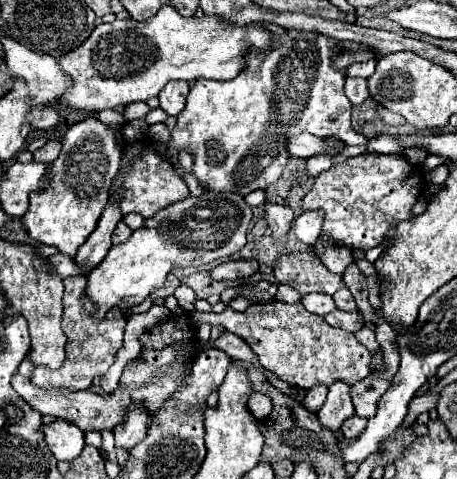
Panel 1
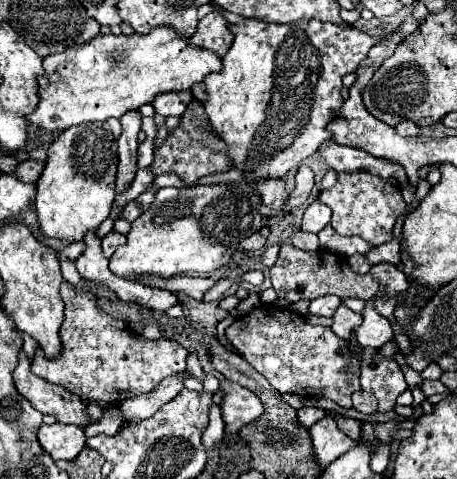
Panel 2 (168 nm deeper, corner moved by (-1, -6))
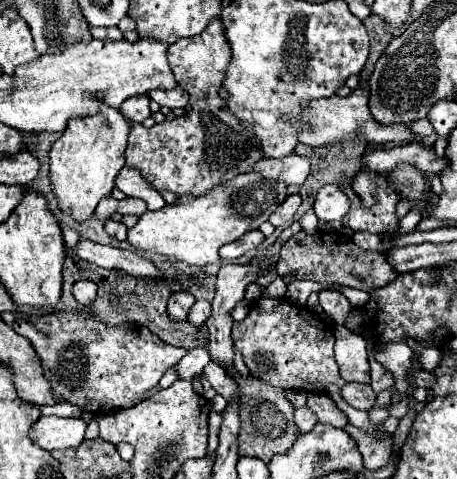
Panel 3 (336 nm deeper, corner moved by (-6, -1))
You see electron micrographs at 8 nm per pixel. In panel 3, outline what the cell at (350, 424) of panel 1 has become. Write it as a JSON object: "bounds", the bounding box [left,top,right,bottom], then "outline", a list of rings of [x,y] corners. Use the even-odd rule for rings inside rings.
{"bounds":[306,393,348,429],"outline":[[[310,393],[306,405],[316,413],[320,423],[328,423],[328,425],[340,427],[340,429],[344,429],[348,425],[348,417],[336,407],[336,403],[328,395]]]}

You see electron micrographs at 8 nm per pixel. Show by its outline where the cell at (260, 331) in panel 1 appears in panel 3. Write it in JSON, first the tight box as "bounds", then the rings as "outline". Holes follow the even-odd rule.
{"bounds":[232,297,372,431],"outline":[[[262,297],[252,305],[244,321],[232,325],[232,341],[254,377],[264,379],[280,389],[326,393],[334,399],[338,409],[348,415],[352,425],[372,431],[368,413],[348,407],[340,399],[340,387],[344,387],[344,379],[340,377],[338,363],[334,361],[334,335],[312,315],[310,309],[296,307],[286,299]]]}

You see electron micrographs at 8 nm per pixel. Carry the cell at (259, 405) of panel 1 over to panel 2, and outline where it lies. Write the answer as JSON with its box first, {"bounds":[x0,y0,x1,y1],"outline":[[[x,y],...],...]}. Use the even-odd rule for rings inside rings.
{"bounds":[219,380,263,436],"outline":[[[221,380],[219,390],[223,392],[223,400],[219,408],[225,422],[225,432],[229,436],[239,432],[239,428],[245,426],[247,422],[259,418],[259,414],[263,414],[261,400],[247,388],[239,384],[231,384],[229,380]]]}

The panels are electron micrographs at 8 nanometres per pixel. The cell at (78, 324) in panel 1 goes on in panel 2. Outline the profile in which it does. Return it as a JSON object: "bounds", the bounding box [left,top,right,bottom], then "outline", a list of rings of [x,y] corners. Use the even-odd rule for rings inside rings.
{"bounds":[31,282,187,406],"outline":[[[69,282],[61,284],[61,296],[65,302],[65,320],[61,324],[63,352],[51,360],[37,348],[31,364],[33,374],[67,388],[87,404],[97,402],[109,406],[147,394],[165,376],[185,370],[187,350],[179,342],[167,338],[147,340],[145,336],[131,332],[123,320],[115,320],[99,310],[95,296],[87,290],[75,290]]]}

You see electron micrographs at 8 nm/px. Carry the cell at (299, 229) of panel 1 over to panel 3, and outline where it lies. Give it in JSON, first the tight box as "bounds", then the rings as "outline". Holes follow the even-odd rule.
{"bounds":[314,185,350,221],"outline":[[[324,185],[314,201],[314,213],[320,221],[340,221],[350,209],[350,199],[336,187]]]}

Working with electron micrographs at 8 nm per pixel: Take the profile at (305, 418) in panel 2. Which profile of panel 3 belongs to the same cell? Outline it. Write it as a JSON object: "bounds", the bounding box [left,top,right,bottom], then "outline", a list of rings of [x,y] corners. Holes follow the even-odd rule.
{"bounds":[294,407,318,433],"outline":[[[300,407],[300,409],[296,409],[294,417],[296,417],[296,425],[300,427],[302,433],[308,433],[308,431],[318,423],[318,419],[316,419],[314,411],[310,411],[310,407]]]}

